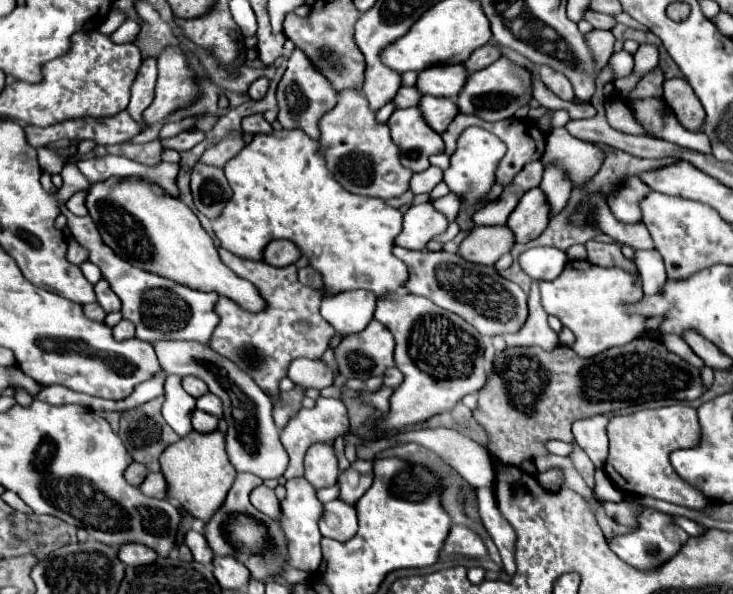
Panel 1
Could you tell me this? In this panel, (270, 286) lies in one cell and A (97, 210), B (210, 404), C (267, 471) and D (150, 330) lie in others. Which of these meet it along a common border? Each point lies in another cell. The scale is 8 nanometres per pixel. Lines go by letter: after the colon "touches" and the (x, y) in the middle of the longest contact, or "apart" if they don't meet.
A: touches (245, 280)
B: apart
C: touches (241, 370)
D: touches (218, 319)

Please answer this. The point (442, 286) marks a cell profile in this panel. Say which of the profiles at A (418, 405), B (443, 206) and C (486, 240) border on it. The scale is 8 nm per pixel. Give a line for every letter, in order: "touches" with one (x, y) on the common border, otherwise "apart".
A: touches (443, 308)
B: apart
C: touches (473, 262)

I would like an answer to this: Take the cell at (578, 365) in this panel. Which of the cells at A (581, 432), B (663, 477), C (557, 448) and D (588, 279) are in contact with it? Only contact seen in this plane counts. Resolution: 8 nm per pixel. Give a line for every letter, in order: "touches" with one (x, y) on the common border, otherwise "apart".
A: touches (580, 418)
B: touches (654, 400)
C: touches (554, 439)
D: touches (606, 350)

